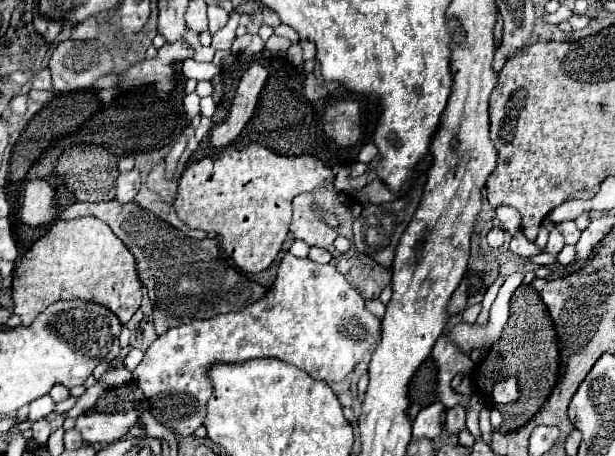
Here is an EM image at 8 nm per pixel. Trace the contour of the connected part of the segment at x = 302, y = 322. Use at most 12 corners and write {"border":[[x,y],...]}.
{"border":[[285,253],[239,313],[157,337],[133,379],[179,437],[215,363],[343,381],[381,319],[333,265]]}

